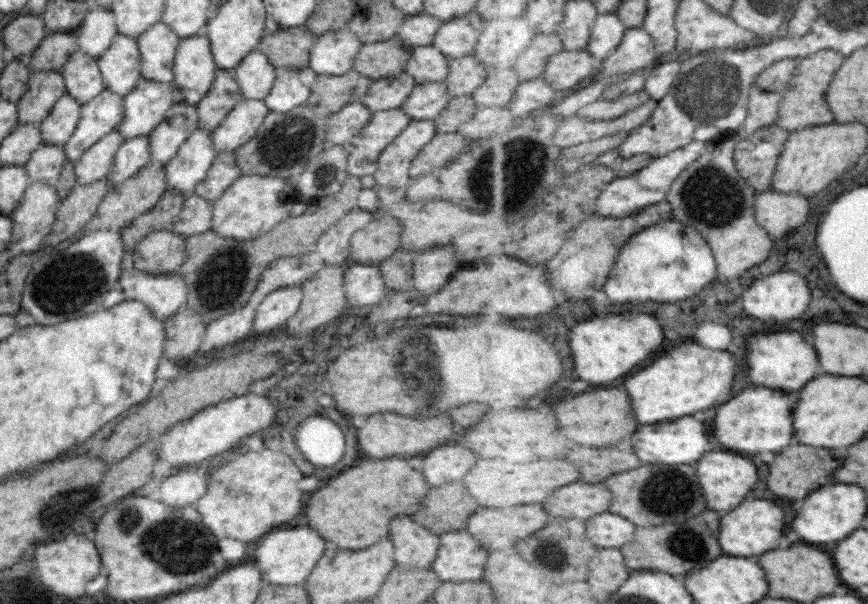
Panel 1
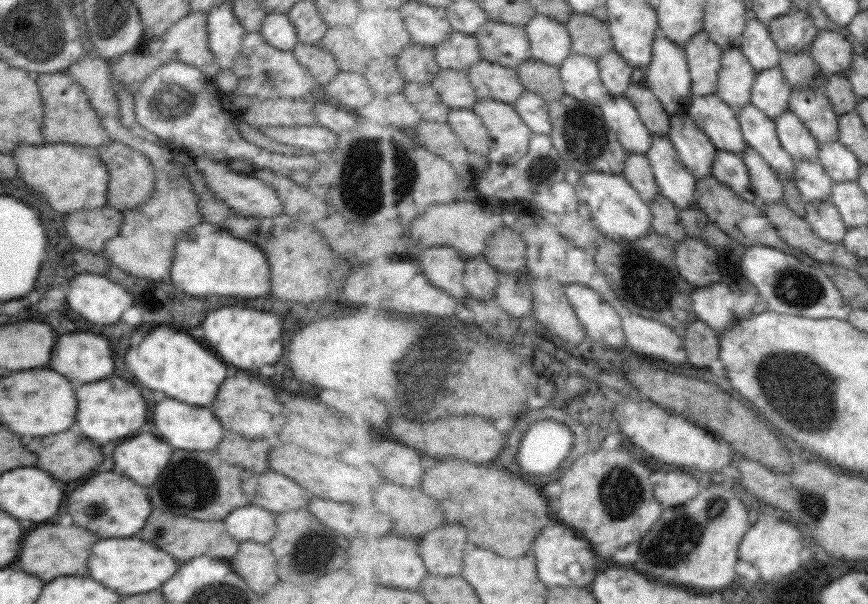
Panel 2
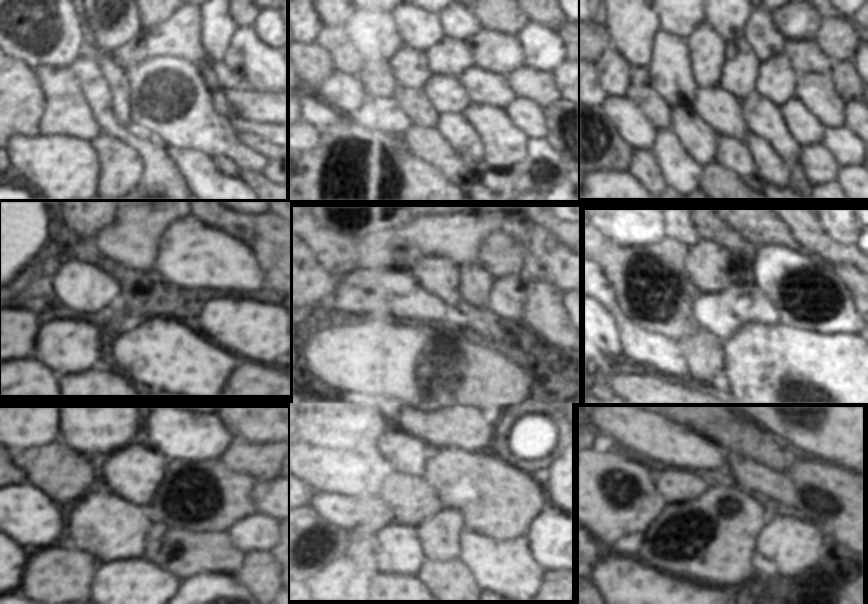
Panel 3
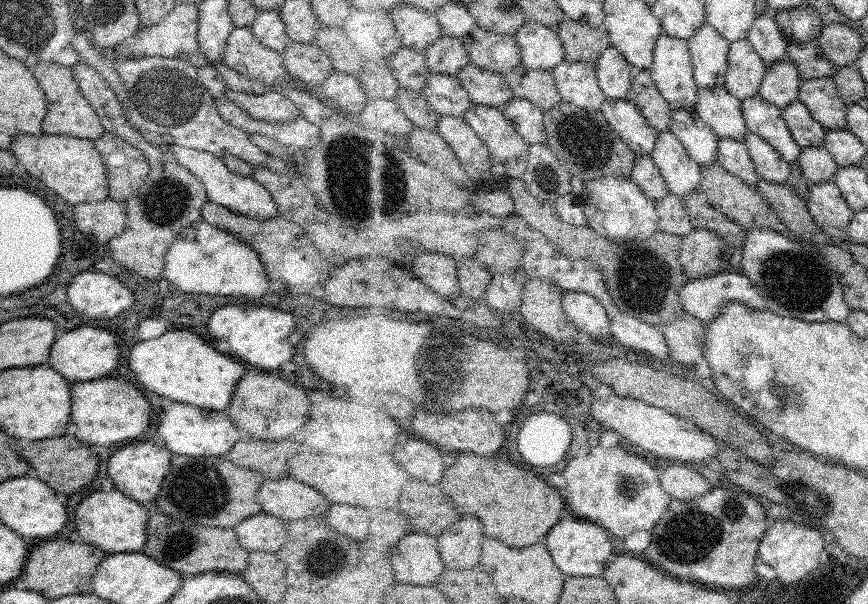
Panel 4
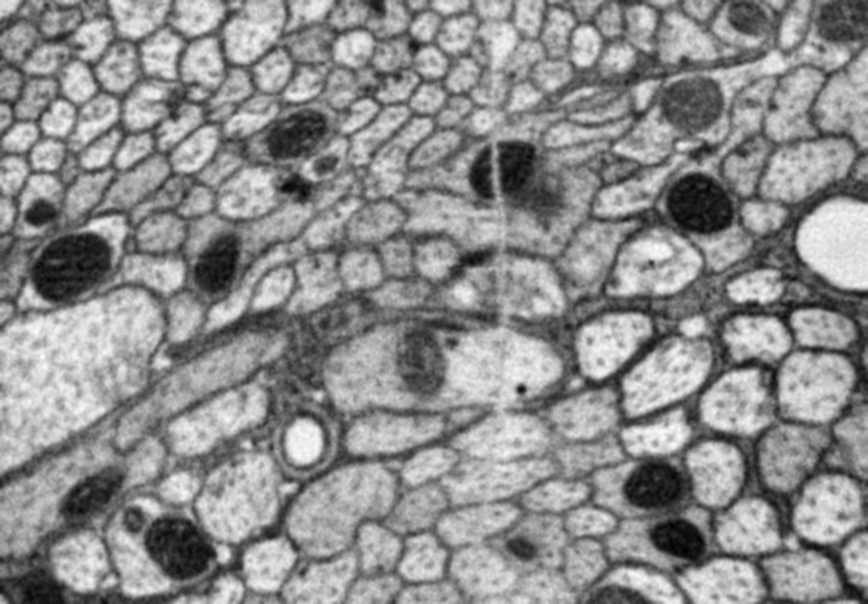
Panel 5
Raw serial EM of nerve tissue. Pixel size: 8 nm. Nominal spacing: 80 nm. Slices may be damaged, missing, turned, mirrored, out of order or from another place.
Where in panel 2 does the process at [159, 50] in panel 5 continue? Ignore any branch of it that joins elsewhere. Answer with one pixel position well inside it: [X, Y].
[705, 57]

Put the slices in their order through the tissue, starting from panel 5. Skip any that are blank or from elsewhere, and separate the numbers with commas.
5, 1, 4, 3, 2

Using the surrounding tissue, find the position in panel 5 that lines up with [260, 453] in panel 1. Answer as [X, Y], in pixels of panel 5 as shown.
[251, 452]

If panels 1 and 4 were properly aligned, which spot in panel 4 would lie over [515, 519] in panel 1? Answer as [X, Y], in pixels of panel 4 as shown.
[366, 523]

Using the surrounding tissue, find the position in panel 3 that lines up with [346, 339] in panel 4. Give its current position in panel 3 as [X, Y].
[350, 345]

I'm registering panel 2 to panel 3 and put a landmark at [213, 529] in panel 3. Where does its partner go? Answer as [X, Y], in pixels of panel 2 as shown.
[211, 517]

